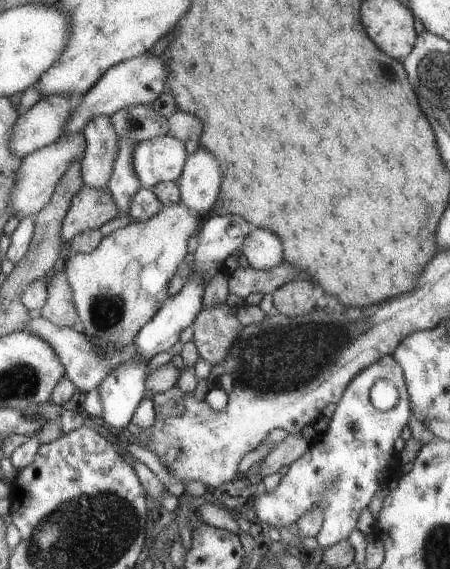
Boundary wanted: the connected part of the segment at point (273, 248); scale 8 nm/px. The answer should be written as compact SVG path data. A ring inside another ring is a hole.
M253 228L238 249L246 259L248 267L256 270L270 270L283 262L283 244L273 232Z

